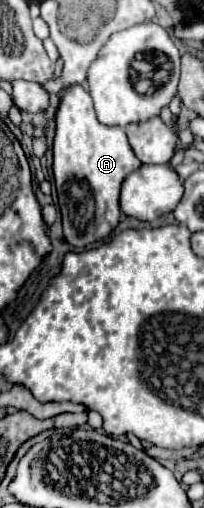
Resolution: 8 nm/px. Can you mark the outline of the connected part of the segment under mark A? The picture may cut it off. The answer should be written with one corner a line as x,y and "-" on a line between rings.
81,85
63,89
55,113
53,175
63,215
63,233
71,247
85,249
109,235
119,223
119,191
123,179
141,167
121,127
107,127
97,121
91,95

